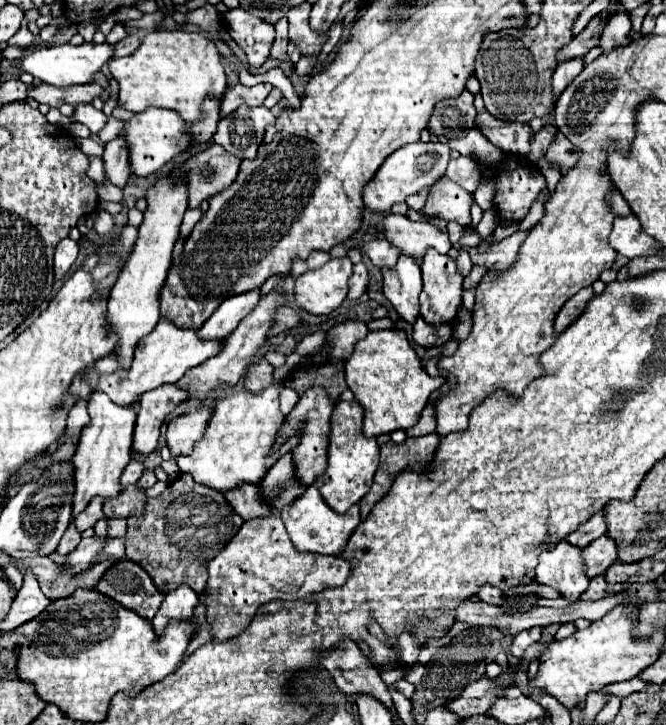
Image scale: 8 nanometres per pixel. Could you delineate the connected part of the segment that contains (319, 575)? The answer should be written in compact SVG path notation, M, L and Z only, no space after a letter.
M271 515L265 519L245 521L239 533L227 543L227 547L207 563L207 573L209 573L209 579L205 589L199 593L199 605L205 607L205 617L211 625L211 639L227 641L231 637L237 637L253 621L257 609L269 601L297 601L297 599L309 597L311 593L317 593L335 585L343 585L351 575L351 563L331 555L299 553L289 541L289 535L285 531L285 525L281 523L281 517Z

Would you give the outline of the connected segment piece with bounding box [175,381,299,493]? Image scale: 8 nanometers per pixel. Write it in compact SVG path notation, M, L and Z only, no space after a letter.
M275 381L263 393L249 393L249 391L229 391L229 397L217 399L215 413L205 429L205 435L195 443L191 455L177 457L177 465L181 473L189 473L197 483L215 489L215 491L231 491L241 483L261 483L261 475L277 463L277 459L289 453L297 443L299 437L291 437L285 445L275 451L273 443L277 439L277 429L283 423L283 415L279 411L279 391L283 389L281 381Z

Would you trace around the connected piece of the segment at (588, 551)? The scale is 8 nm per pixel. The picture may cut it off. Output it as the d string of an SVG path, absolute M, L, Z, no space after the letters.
M607 535L595 539L583 551L585 551L585 575L589 579L603 575L609 569L609 565L615 563L615 557L617 557L617 545Z

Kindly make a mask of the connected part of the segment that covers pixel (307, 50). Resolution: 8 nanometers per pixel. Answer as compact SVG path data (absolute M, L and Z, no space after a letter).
M301 3L293 9L289 9L289 13L287 13L289 39L301 49L301 55L319 55L327 35L317 35L315 31L311 31L309 13L311 13L309 3Z

